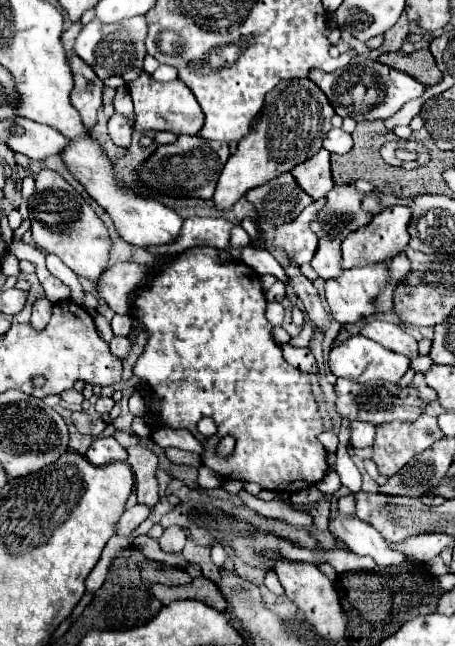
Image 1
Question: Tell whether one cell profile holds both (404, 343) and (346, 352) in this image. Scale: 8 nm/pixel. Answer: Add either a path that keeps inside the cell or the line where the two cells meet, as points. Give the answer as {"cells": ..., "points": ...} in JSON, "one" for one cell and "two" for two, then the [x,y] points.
{"cells":"two","points":[[361,333],[366,338],[371,338],[374,342],[378,342],[378,344],[394,352],[404,354],[404,356],[411,359]]}

